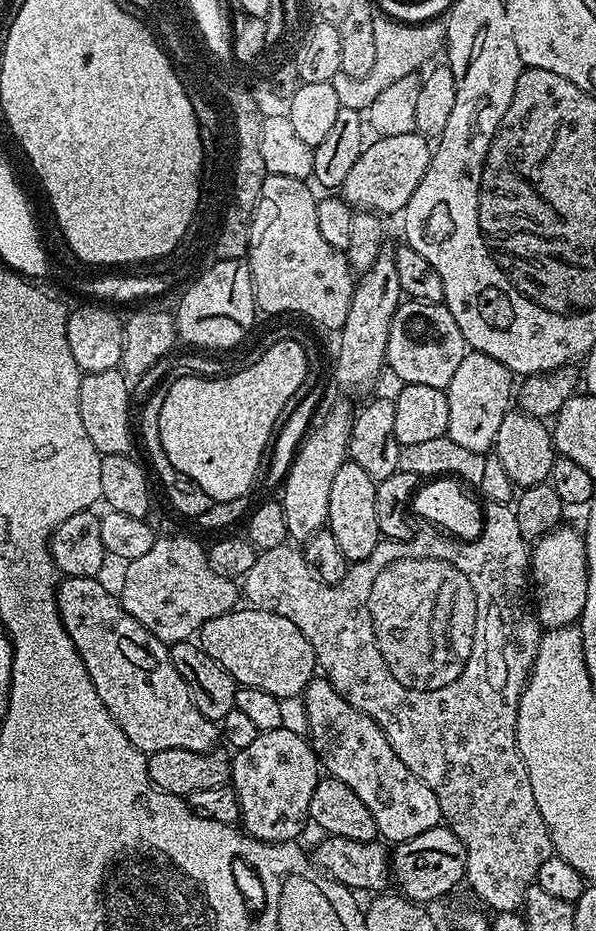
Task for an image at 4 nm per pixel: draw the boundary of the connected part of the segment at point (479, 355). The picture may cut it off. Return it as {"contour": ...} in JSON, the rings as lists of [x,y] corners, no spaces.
{"contour":[[[475,350],[465,351],[454,378],[447,386],[450,418],[446,435],[467,450],[488,454],[493,451],[498,438],[498,426],[514,404],[514,374],[498,358]]]}

